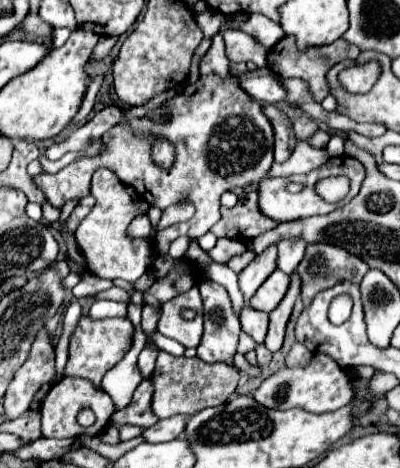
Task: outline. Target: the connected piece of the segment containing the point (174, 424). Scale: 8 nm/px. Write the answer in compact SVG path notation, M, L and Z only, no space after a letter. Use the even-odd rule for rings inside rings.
M175 415L175 419L165 419L165 421L157 421L153 427L145 429L141 433L145 443L163 443L163 441L173 441L183 433L183 423L187 419Z

